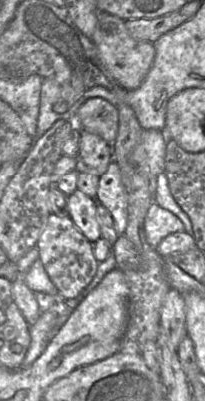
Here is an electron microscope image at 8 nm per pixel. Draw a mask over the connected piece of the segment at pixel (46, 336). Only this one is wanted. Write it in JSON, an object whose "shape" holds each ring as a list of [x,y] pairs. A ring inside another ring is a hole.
{"shape":[[[66,301],[55,304],[46,312],[41,312],[36,323],[30,327],[31,343],[22,367],[30,367],[40,357],[72,312]]]}

